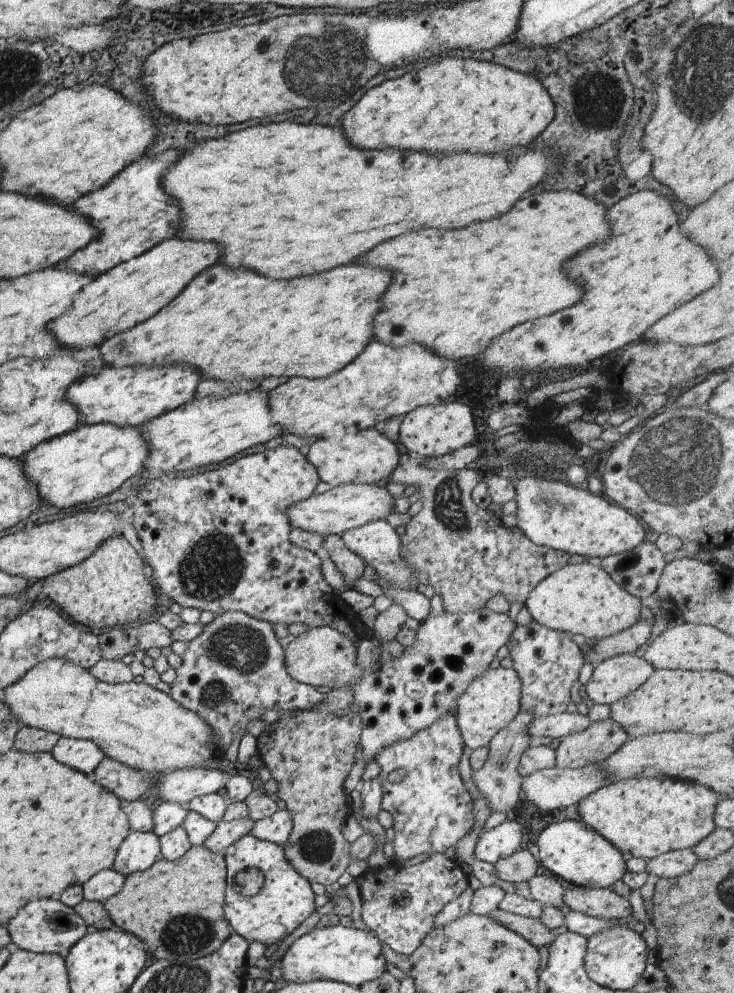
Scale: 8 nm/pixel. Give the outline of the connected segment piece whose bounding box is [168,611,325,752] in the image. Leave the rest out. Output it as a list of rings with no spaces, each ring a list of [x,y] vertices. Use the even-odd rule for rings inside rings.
[[[239,611],[221,613],[202,626],[202,631],[188,642],[181,658],[168,695],[185,709],[199,715],[211,727],[213,742],[219,752],[223,752],[237,734],[245,734],[245,724],[259,718],[264,710],[307,710],[317,706],[325,695],[287,674],[284,649],[277,642],[271,623],[248,617]]]

